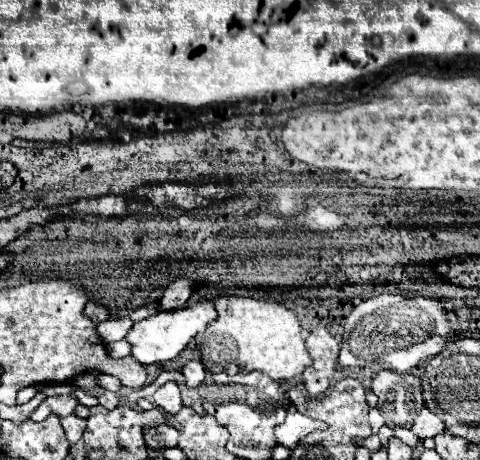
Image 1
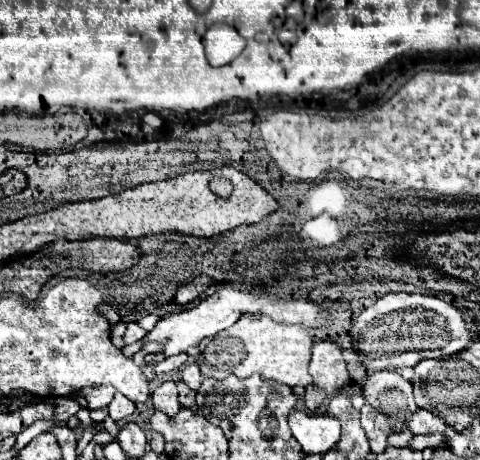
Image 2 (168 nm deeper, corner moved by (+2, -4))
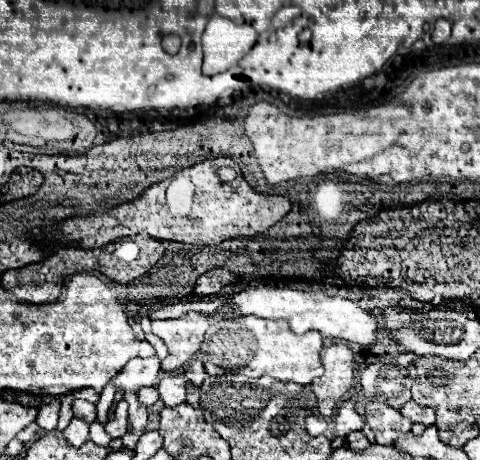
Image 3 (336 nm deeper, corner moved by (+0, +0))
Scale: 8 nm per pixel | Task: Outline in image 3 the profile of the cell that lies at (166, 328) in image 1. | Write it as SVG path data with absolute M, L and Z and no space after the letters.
M278 283L274 286L263 285L260 288L250 288L246 292L234 294L216 314L224 314L226 318L238 318L238 316L260 316L260 318L272 318L280 320L284 318L292 330L304 334L308 330L318 330L324 338L328 340L344 340L344 342L354 342L360 346L374 346L378 342L380 326L374 314L362 310L356 302L344 300L338 296L326 296L324 292L302 292L288 286L287 284Z

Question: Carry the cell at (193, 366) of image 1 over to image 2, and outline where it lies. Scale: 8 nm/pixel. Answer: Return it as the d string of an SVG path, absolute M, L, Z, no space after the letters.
M192 362L192 364L186 364L184 366L184 370L182 370L182 380L188 384L188 388L192 388L192 390L198 390L200 388L200 382L202 382L202 374L200 374L200 368L198 368L198 364L196 362Z

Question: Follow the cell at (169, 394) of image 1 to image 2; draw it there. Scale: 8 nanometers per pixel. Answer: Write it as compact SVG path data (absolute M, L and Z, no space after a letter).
M164 382L160 386L154 388L152 392L152 404L156 410L164 412L166 416L176 416L180 410L180 402L178 402L178 390L174 382Z

